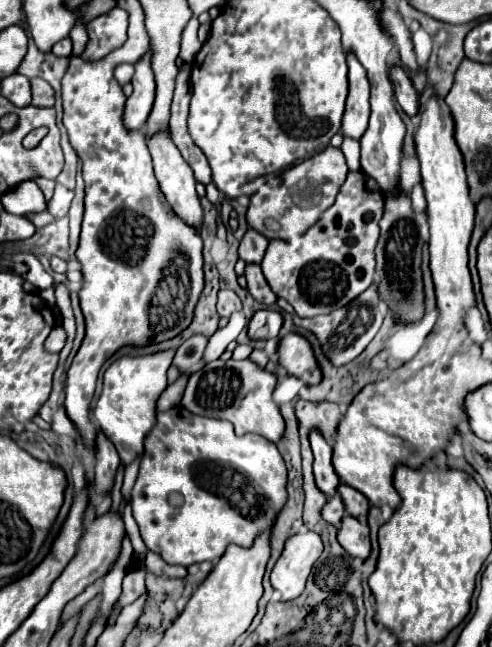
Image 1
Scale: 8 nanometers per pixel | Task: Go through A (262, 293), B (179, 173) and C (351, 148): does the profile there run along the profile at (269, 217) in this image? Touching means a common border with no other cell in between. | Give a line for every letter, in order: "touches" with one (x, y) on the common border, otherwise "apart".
A: apart
B: apart
C: touches (345, 158)

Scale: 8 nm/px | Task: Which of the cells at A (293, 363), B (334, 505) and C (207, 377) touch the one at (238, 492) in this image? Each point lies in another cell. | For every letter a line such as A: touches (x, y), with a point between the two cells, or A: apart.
A: apart
B: apart
C: touches (229, 422)

